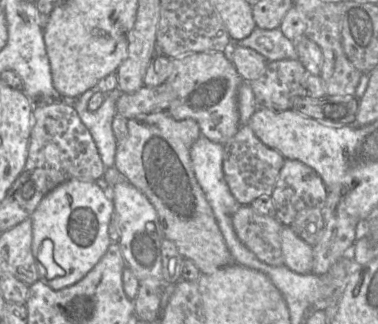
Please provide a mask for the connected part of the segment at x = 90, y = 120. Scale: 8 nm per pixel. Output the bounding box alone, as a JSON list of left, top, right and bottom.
[72,88,123,168]

